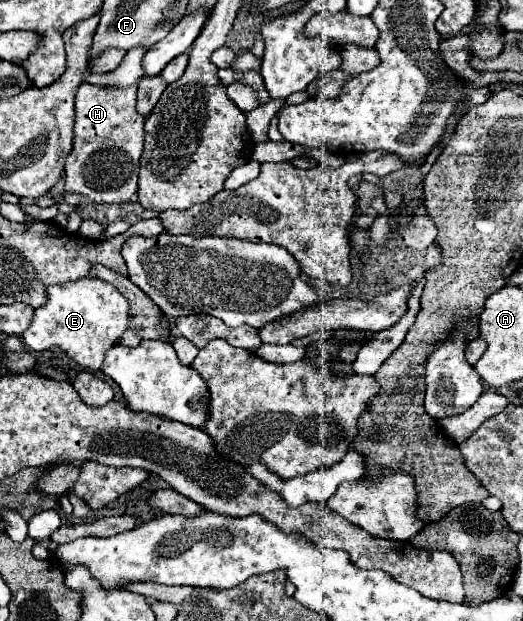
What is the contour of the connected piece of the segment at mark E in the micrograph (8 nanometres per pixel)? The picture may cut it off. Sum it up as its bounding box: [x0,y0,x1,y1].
[23,278,129,370]

